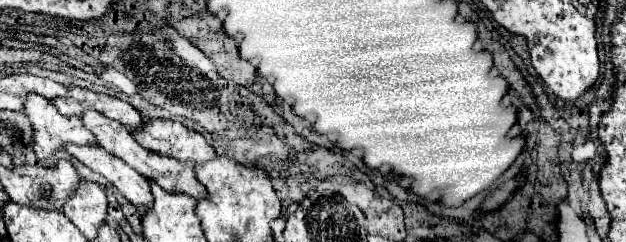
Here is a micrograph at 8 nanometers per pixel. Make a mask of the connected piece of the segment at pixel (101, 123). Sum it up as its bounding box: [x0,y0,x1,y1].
[80,109,206,197]

